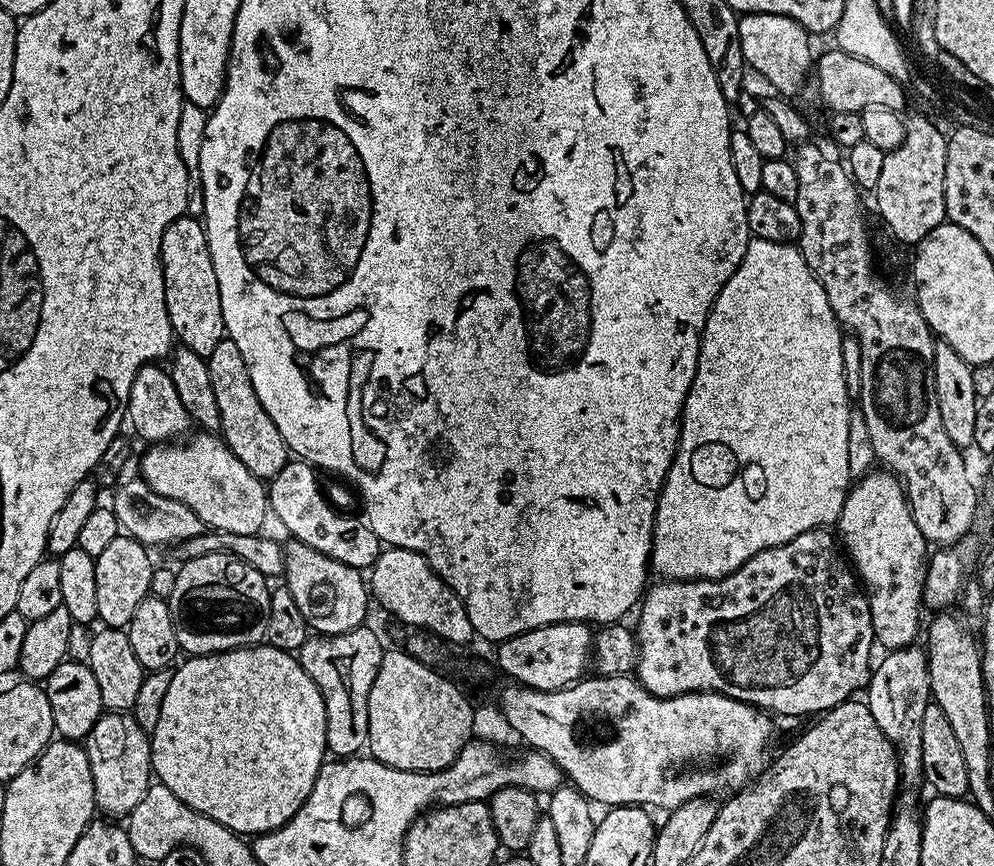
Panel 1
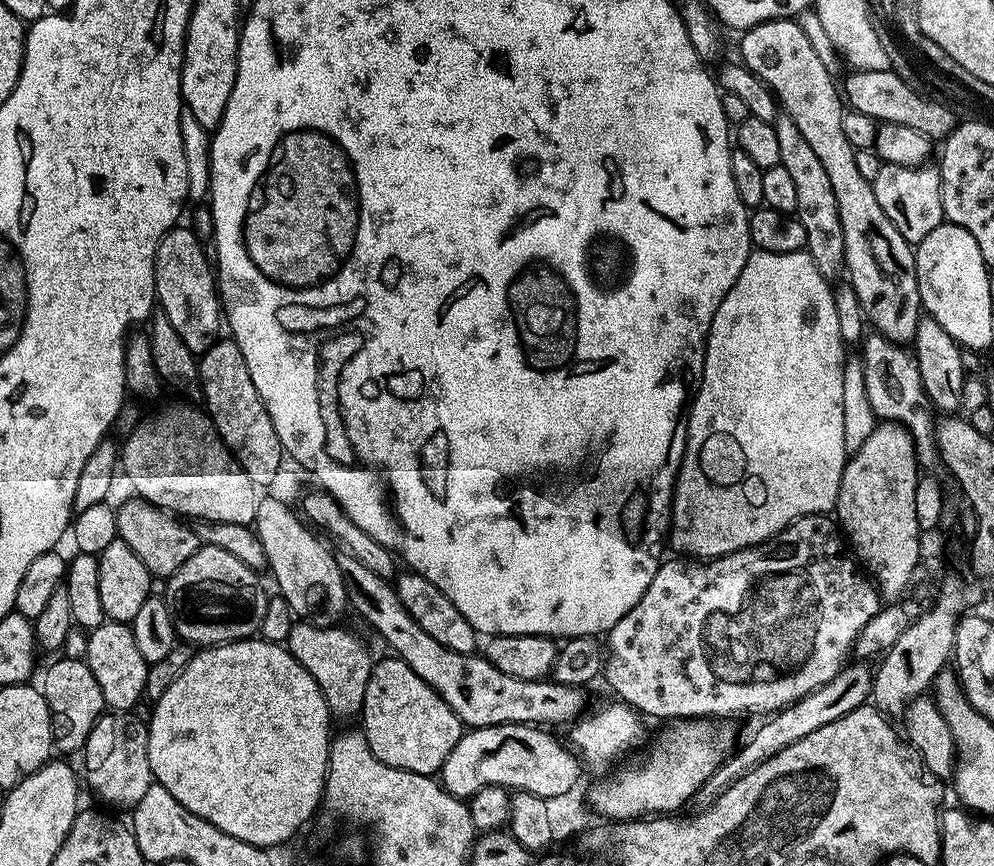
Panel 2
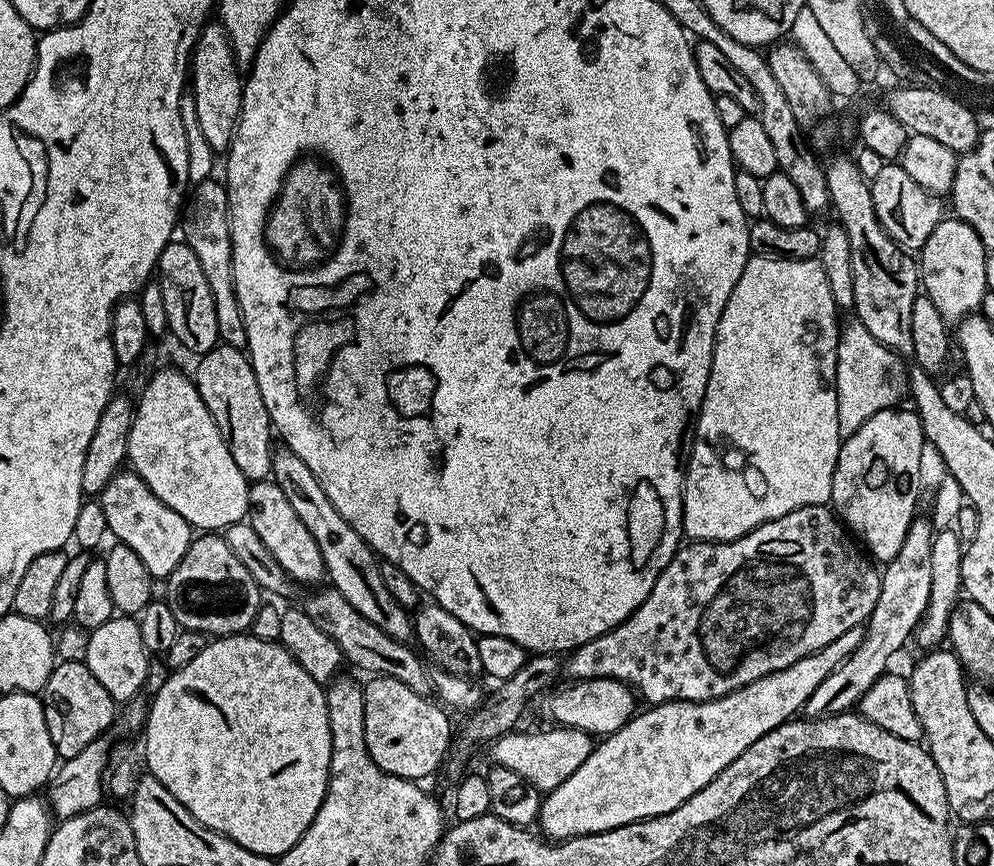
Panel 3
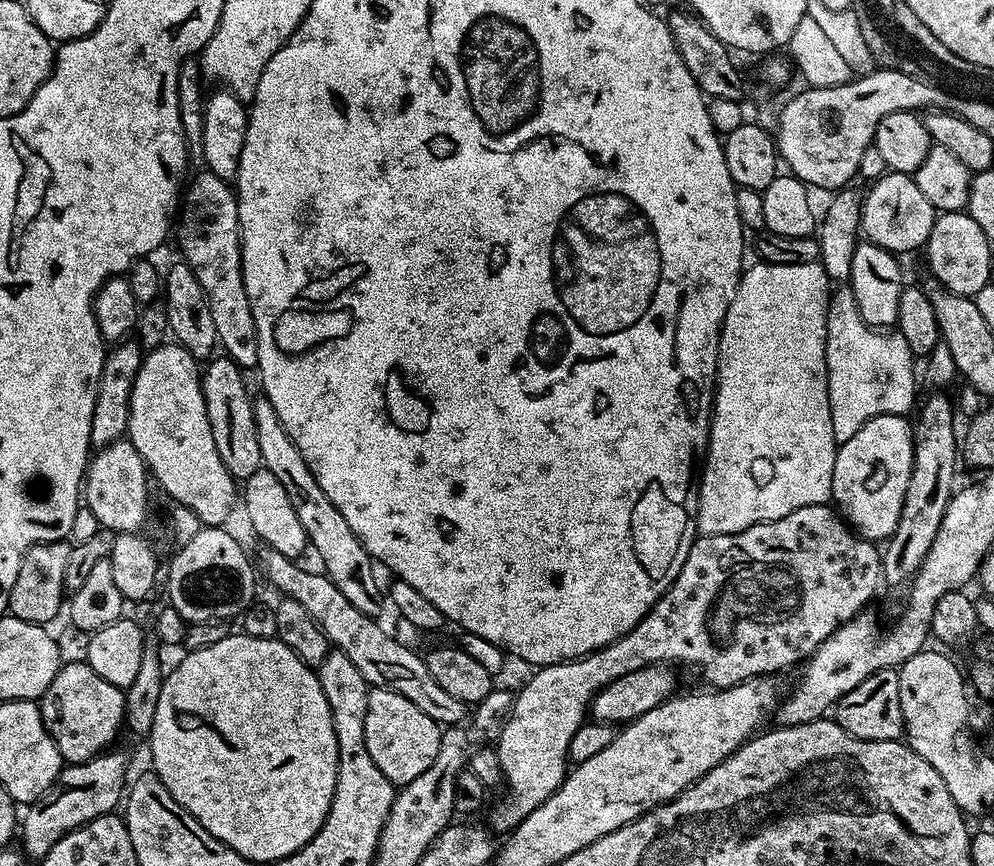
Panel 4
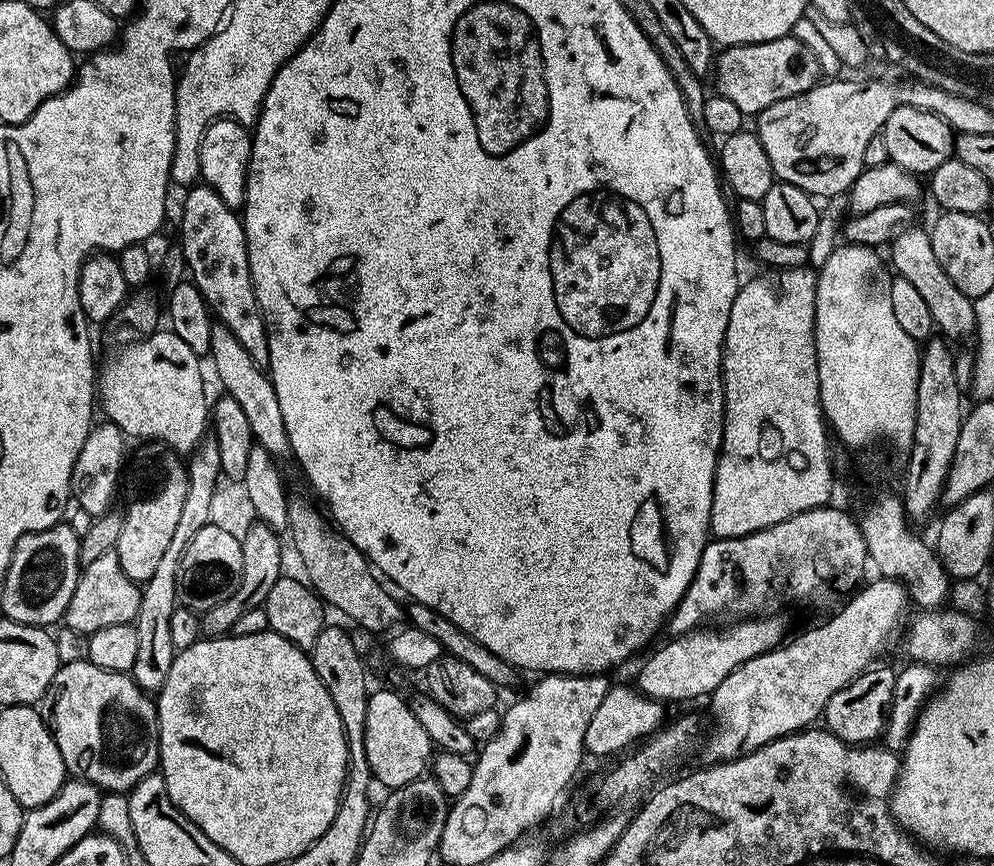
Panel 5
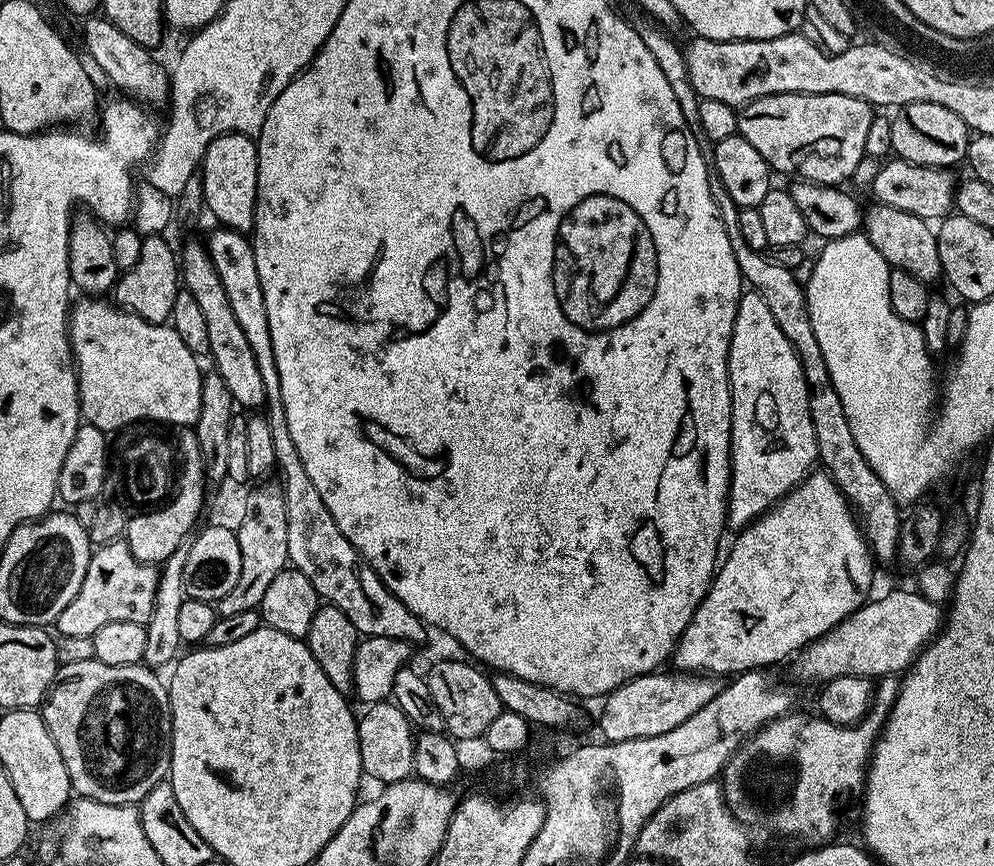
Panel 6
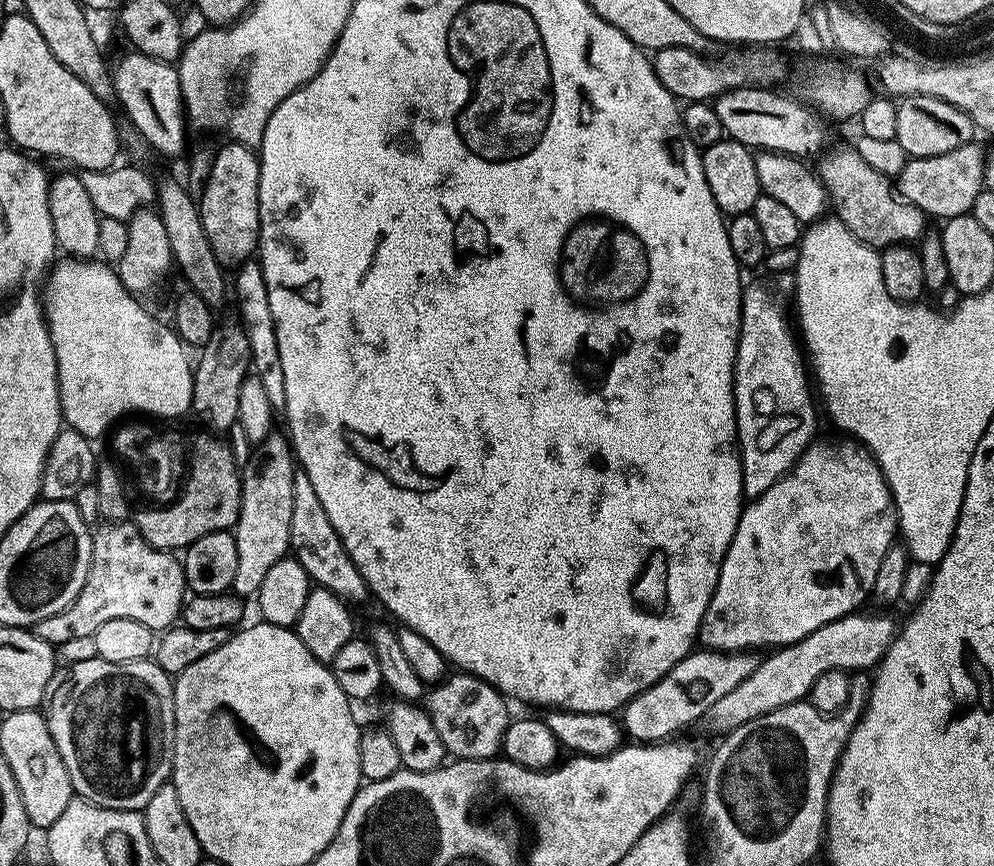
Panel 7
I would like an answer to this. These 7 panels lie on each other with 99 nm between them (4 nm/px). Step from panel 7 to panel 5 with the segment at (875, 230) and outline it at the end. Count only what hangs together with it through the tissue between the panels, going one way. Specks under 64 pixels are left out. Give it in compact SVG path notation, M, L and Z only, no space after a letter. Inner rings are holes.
M909 226L904 231L899 232L890 241L892 248L892 268L891 271L897 276L906 278L906 282L911 282L918 289L918 295L926 302L930 309L930 318L934 318L936 323L935 331L941 337L949 341L964 340L973 335L976 330L976 306L973 297L962 294L954 282L950 282L946 270L942 270L941 264L934 258L934 246L931 235L924 232L917 226Z

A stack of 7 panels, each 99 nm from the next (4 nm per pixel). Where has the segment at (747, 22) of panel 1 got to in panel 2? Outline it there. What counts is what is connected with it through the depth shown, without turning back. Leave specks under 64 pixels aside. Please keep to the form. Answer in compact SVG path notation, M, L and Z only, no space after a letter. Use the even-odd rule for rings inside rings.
M792 18L767 20L747 29L740 40L740 56L745 68L759 78L776 97L783 115L789 116L802 130L802 138L814 150L826 169L834 198L838 198L838 218L842 222L844 266L847 279L858 294L865 319L879 335L901 346L916 339L917 322L922 315L916 277L913 245L898 234L898 226L886 218L886 210L874 194L872 181L862 178L854 163L856 149L842 131L846 111L841 89L832 81L818 49L804 28Z

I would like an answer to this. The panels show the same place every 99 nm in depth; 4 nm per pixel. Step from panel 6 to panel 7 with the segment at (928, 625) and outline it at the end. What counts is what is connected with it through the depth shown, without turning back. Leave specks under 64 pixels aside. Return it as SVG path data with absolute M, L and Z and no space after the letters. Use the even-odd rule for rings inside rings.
M860 615L843 616L798 642L769 651L750 678L745 678L730 690L730 694L718 698L718 702L710 706L702 718L703 723L708 723L719 734L727 734L762 714L770 714L770 710L782 710L782 706L801 703L814 682L830 670L855 674L875 669L896 637L898 624L888 616Z

